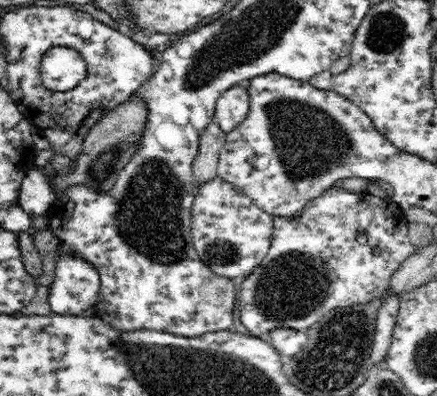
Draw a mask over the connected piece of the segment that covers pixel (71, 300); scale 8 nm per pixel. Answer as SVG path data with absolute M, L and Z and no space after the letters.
M64 250L74 253L74 256L62 256L60 262L55 264L55 278L49 285L48 302L52 313L74 313L78 316L85 316L88 308L95 306L101 291L101 280L93 263L86 257L76 255L76 251Z

